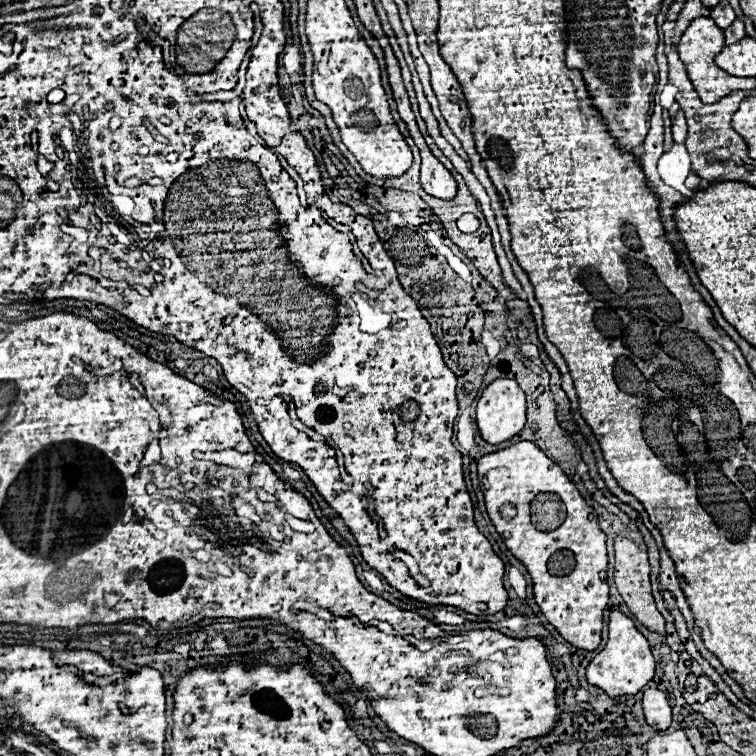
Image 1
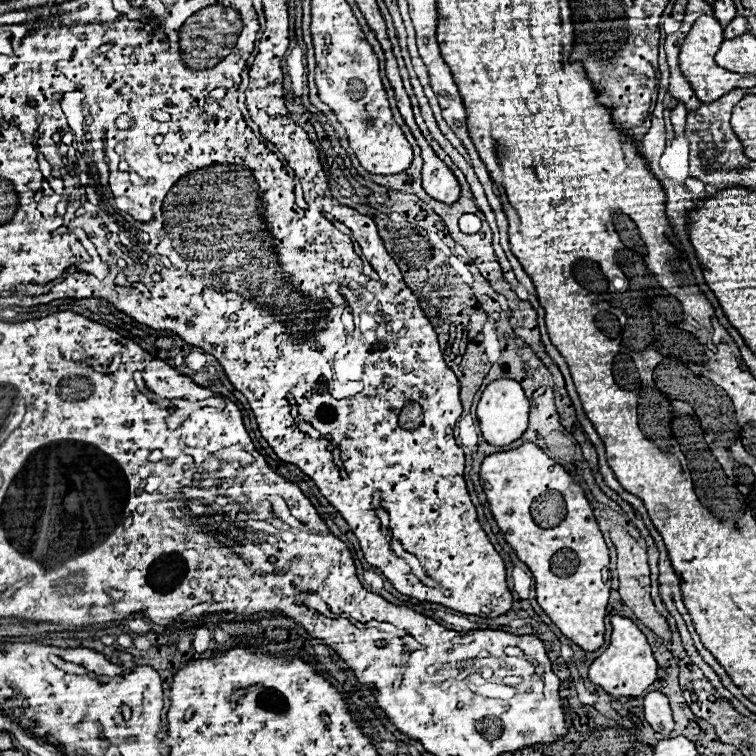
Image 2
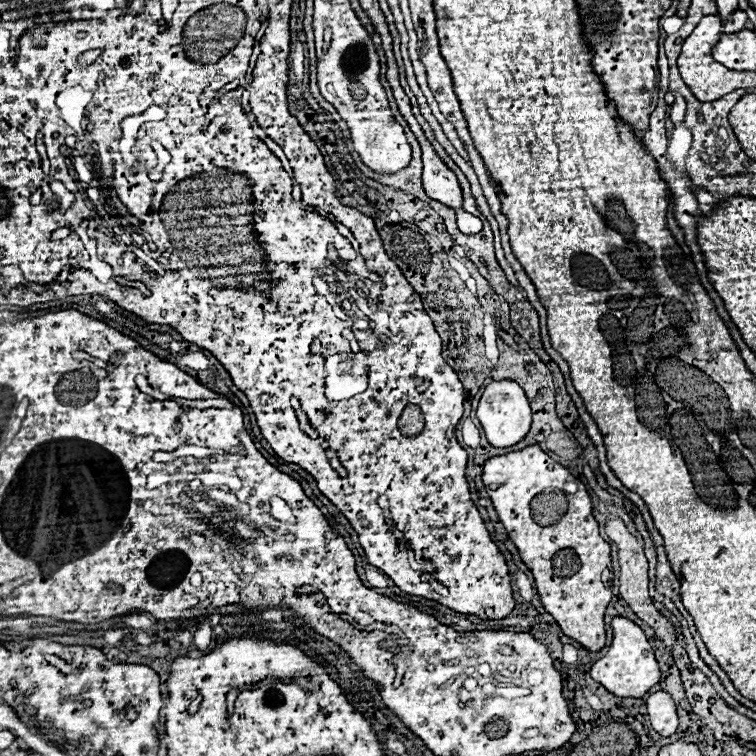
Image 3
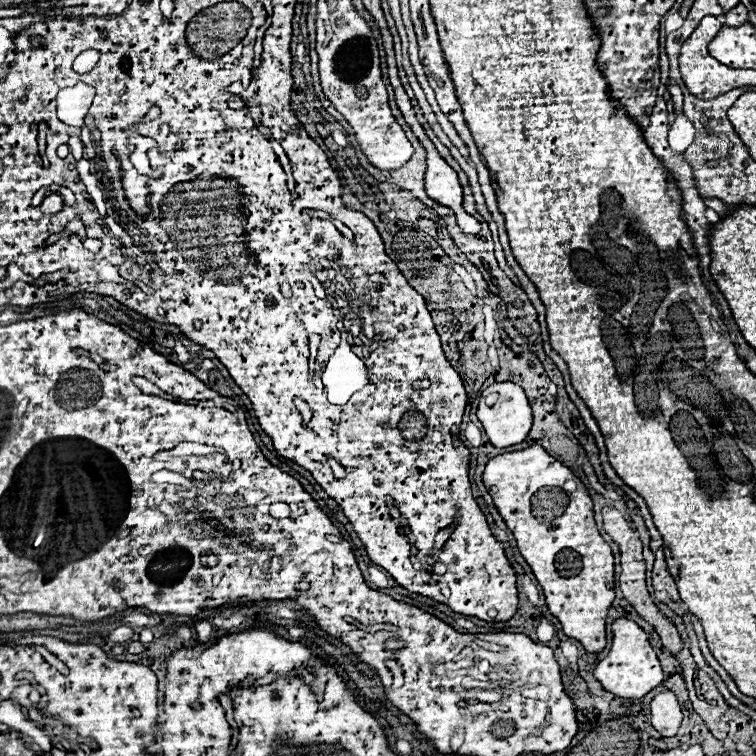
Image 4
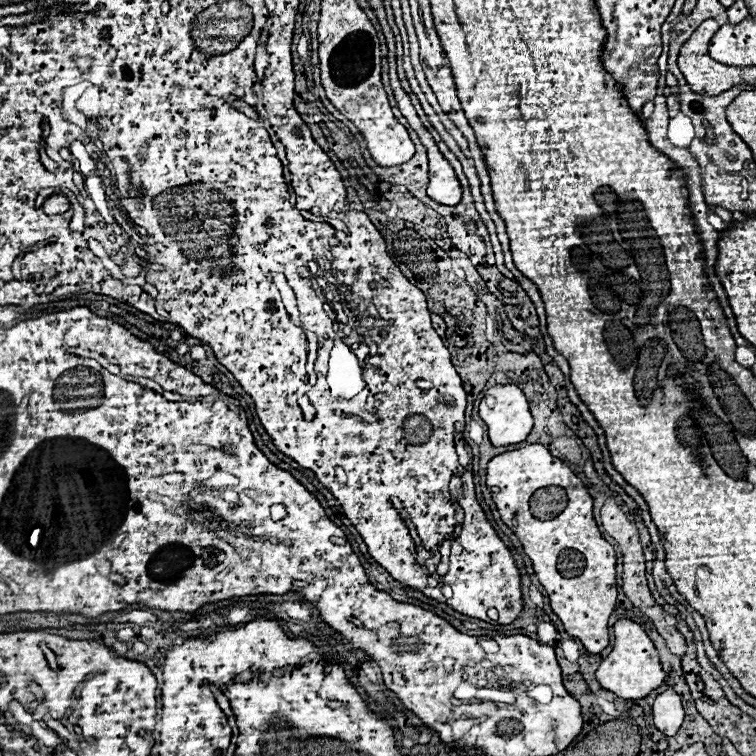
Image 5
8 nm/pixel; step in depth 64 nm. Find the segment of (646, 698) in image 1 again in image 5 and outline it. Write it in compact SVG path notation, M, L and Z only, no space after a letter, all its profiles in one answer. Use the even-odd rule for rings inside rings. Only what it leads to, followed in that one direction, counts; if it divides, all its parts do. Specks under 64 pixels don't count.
M674 690L662 692L652 704L652 714L654 714L654 726L664 736L668 736L668 738L676 736L676 732L684 720L684 708L682 708L680 696Z

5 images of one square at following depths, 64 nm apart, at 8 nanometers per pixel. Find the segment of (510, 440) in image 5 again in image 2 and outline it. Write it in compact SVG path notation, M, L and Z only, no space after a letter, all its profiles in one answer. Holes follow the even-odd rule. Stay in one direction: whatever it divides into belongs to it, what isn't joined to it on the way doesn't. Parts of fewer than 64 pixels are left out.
M500 378L500 380L490 382L486 386L486 390L482 392L482 398L476 406L478 422L480 422L486 442L492 446L504 446L504 444L518 440L524 434L524 430L528 428L528 410L530 410L528 398L516 380Z

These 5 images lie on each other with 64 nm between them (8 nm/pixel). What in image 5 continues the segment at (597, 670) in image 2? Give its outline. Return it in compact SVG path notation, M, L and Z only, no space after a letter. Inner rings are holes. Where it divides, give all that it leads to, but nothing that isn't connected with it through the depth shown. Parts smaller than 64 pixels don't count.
M622 618L614 624L614 640L616 642L614 642L612 652L600 662L600 666L596 670L596 678L598 678L600 686L614 692L616 696L620 696L624 700L646 698L666 678L652 640L646 636L646 632L640 624L626 620L626 618Z

